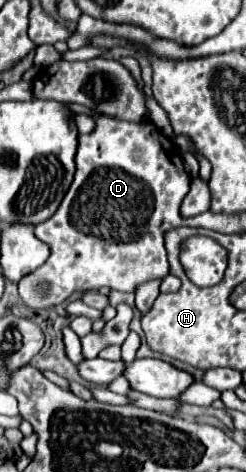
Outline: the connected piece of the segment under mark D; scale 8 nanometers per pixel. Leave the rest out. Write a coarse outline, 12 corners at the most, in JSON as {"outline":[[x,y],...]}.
{"outline":[[97,114],[35,226],[29,308],[165,278],[163,234],[213,226],[153,122]]}

